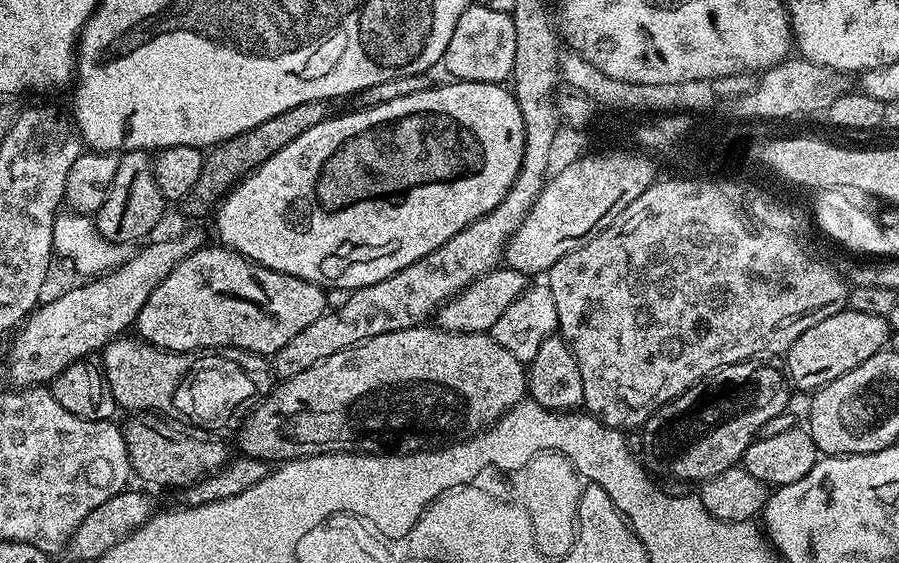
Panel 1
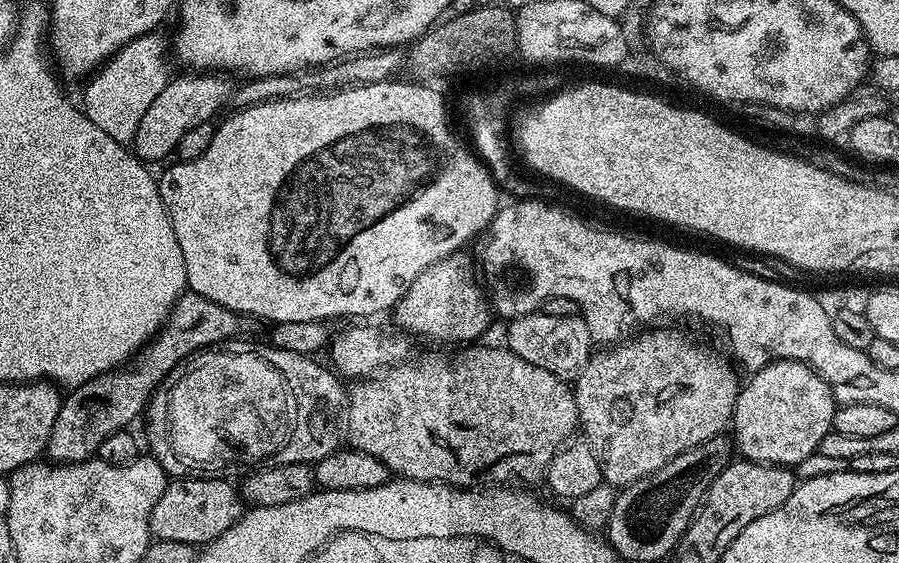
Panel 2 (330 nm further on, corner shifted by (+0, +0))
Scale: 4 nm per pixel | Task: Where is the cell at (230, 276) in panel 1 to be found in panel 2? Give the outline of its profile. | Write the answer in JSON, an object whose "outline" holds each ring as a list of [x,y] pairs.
{"outline":[[[188,290],[172,305],[172,313],[164,321],[158,335],[137,352],[130,366],[121,366],[115,372],[104,372],[90,382],[71,389],[61,399],[58,418],[48,439],[46,456],[57,465],[81,464],[96,456],[98,446],[110,434],[125,431],[131,420],[141,419],[146,402],[163,383],[165,376],[176,369],[185,358],[215,346],[222,340],[235,337],[237,313],[226,310],[198,293]]]}

